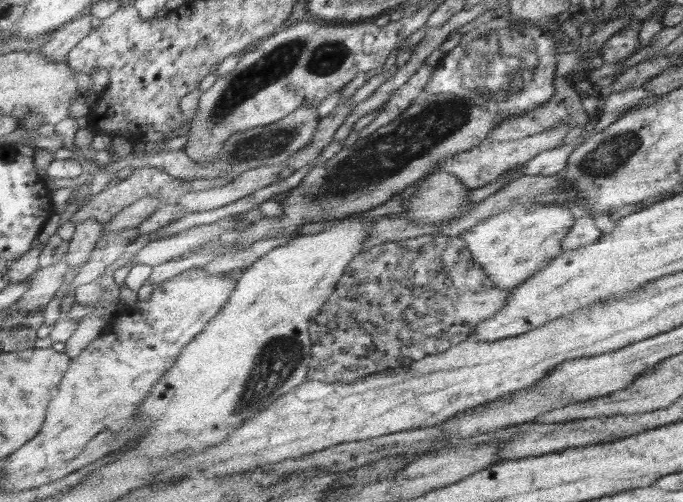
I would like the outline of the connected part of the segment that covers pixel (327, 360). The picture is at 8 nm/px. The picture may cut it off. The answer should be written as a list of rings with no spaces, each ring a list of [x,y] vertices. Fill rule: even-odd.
[[[433,234],[397,242],[385,242],[355,255],[353,263],[347,267],[334,294],[323,305],[310,326],[314,346],[307,374],[308,380],[322,380],[331,384],[350,383],[388,368],[407,367],[411,362],[415,363],[423,357],[445,352],[467,341],[472,329],[479,326],[483,320],[497,315],[507,306],[507,299],[511,296],[511,290],[499,288],[482,265],[473,259],[472,254],[467,241],[462,237]],[[373,300],[375,300],[375,336],[373,336]]]

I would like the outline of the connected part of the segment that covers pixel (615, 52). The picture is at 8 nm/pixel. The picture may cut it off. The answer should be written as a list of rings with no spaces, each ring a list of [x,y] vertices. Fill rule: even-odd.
[[[632,18],[625,30],[614,34],[601,50],[605,62],[616,63],[625,60],[633,53],[638,52],[643,46],[639,45],[639,32],[643,20]]]

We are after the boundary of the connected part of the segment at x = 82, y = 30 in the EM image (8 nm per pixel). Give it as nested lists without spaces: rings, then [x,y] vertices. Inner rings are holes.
[[[86,13],[66,26],[56,29],[40,46],[39,52],[51,61],[68,62],[70,53],[79,45],[79,42],[91,34],[91,20],[93,16]]]

